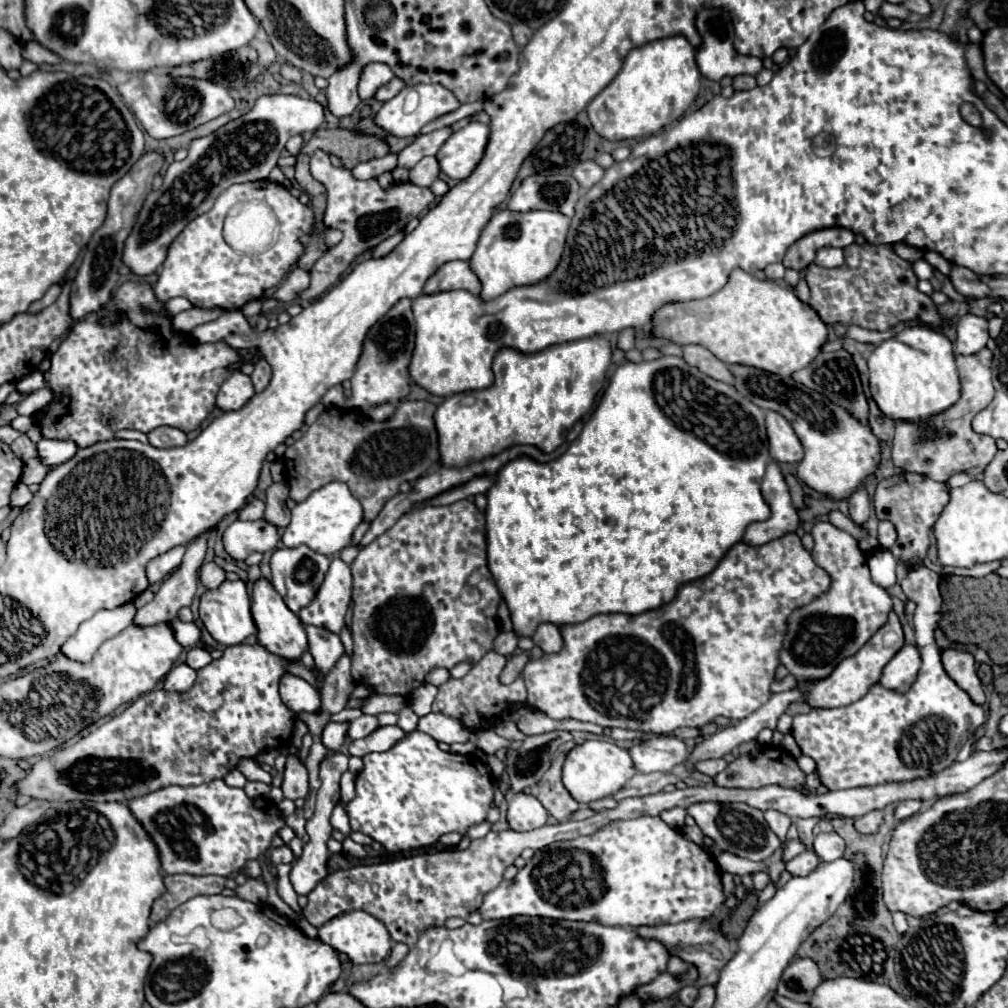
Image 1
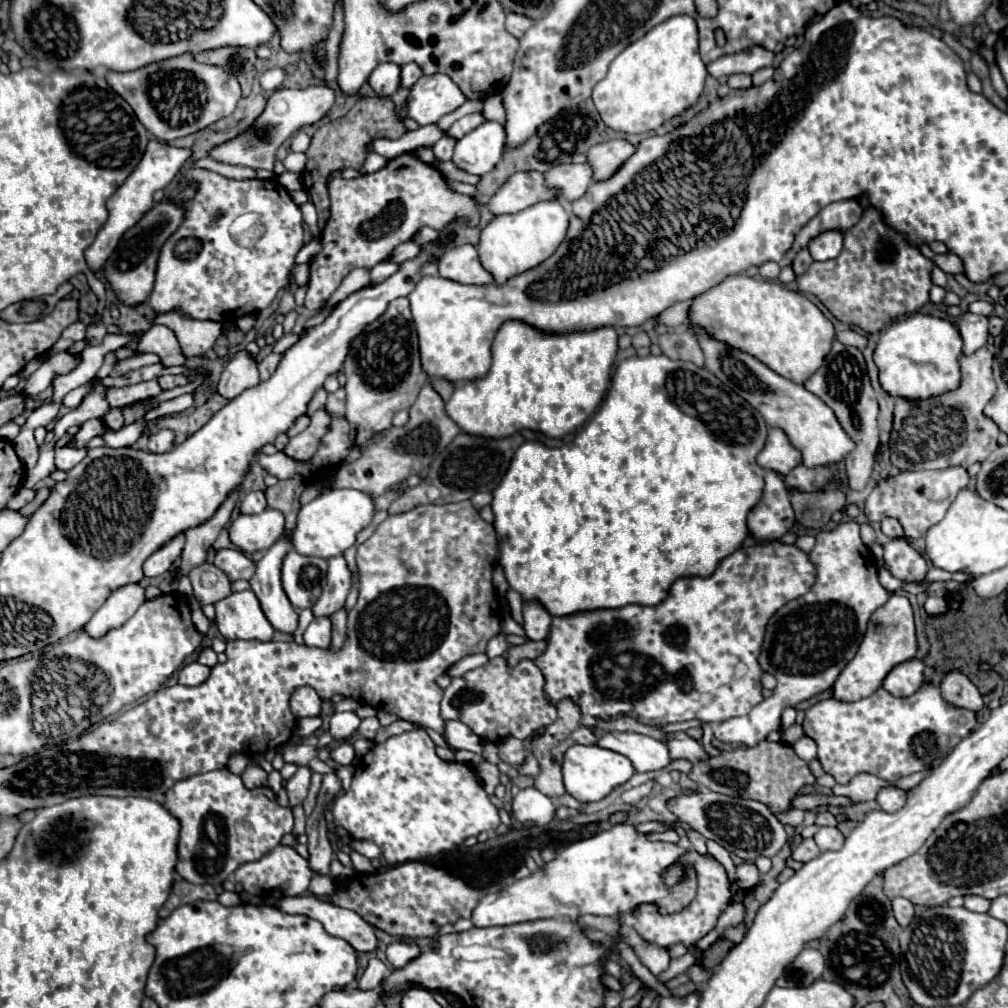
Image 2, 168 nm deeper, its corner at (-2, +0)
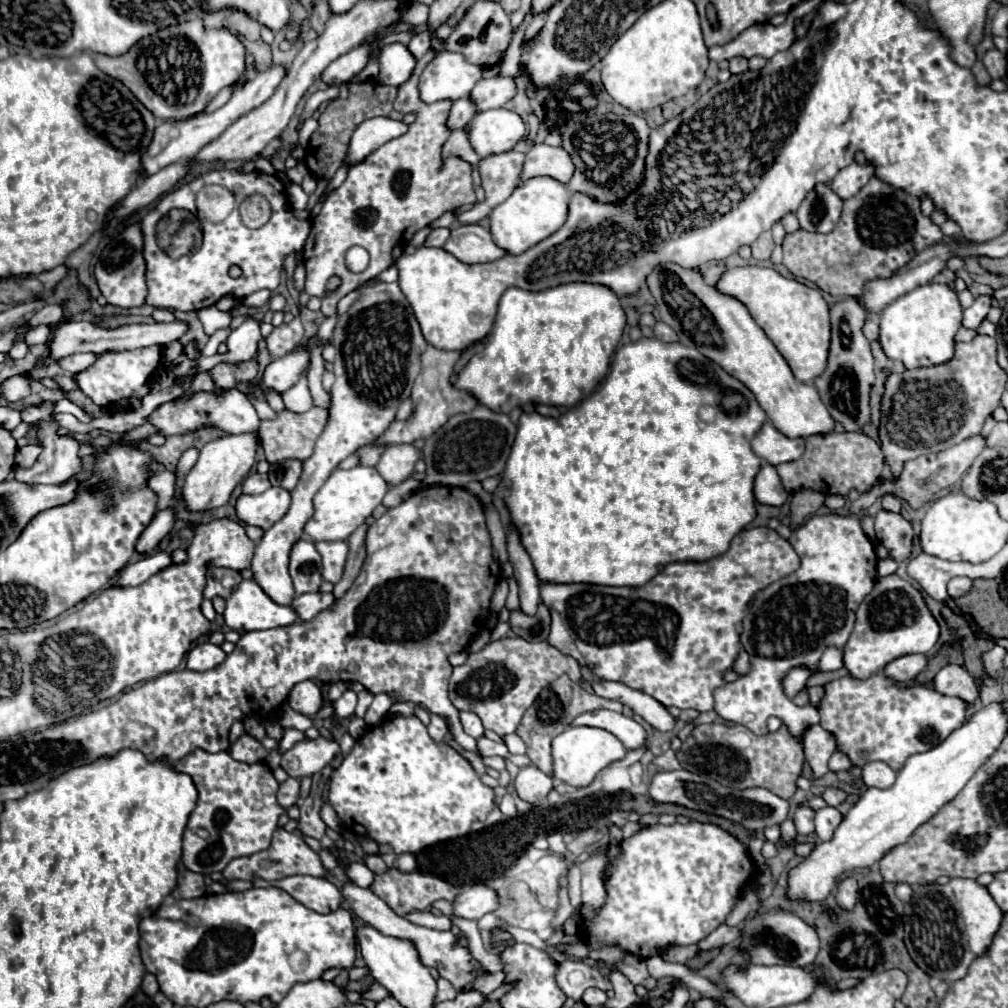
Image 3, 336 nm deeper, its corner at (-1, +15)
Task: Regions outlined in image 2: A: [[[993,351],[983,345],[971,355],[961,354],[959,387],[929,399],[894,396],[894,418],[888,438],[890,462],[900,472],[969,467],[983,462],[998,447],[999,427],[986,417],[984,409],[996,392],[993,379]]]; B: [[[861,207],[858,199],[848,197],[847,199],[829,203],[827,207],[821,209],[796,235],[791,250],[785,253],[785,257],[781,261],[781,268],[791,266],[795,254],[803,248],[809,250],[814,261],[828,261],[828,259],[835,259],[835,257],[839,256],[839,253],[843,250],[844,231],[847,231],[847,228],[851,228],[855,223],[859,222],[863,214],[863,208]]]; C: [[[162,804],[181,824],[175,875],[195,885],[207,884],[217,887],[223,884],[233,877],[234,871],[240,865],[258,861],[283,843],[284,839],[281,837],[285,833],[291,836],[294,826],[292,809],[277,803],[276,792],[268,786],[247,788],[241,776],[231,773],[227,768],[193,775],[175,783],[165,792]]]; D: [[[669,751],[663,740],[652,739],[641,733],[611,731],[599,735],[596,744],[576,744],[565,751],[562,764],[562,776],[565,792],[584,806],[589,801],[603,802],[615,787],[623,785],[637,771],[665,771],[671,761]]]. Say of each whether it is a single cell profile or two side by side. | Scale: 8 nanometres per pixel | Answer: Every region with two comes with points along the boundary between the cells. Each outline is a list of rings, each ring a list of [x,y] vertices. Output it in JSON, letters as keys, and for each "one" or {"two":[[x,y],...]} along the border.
{"A":"one","B":{"two":[[843,232],[835,228],[822,230],[806,247]]},"C":"one","D":{"two":[[595,744],[622,754],[636,771]]}}

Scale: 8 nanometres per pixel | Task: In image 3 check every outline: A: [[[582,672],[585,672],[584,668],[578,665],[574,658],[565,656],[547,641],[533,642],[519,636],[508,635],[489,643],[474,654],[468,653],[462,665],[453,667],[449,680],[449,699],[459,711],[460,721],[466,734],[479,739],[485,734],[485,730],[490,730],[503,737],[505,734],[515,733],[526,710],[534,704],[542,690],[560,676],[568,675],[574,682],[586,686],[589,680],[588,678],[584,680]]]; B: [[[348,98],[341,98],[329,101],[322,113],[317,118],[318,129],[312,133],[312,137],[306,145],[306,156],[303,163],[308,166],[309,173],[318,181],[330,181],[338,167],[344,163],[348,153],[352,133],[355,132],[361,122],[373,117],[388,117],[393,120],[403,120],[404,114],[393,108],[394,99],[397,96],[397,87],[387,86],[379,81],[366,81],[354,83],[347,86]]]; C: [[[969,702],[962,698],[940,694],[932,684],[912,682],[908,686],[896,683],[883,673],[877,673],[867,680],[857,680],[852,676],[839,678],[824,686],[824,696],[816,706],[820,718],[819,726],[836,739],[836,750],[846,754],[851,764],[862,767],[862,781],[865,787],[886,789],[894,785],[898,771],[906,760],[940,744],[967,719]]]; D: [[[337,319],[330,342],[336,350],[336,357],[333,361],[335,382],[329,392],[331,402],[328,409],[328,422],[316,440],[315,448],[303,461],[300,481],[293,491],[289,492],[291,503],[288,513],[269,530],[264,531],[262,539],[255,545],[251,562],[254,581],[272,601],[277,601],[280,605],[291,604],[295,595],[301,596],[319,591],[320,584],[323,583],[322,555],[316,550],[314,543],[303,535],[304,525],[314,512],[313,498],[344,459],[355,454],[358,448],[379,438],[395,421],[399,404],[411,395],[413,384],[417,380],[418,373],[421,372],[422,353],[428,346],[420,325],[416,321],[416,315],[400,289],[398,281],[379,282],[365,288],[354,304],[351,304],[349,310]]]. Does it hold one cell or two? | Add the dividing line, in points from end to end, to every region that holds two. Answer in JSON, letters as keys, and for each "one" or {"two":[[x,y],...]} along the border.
{"A":{"two":[[459,711],[473,711],[485,729]]},"B":"one","C":{"two":[[862,767],[869,761],[879,760],[884,761],[897,771]]},"D":{"two":[[303,536],[291,547],[288,555],[288,572],[295,594]]}}

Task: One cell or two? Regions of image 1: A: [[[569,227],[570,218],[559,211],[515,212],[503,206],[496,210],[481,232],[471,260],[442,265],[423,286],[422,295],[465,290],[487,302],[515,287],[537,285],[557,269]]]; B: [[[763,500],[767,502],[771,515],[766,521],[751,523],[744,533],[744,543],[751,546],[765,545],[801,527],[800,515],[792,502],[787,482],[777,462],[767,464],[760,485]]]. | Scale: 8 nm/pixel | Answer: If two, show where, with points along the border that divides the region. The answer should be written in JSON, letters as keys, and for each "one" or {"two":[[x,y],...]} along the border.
{"A":{"two":[[468,261],[470,270],[476,276],[481,286],[478,295]]},"B":"one"}

